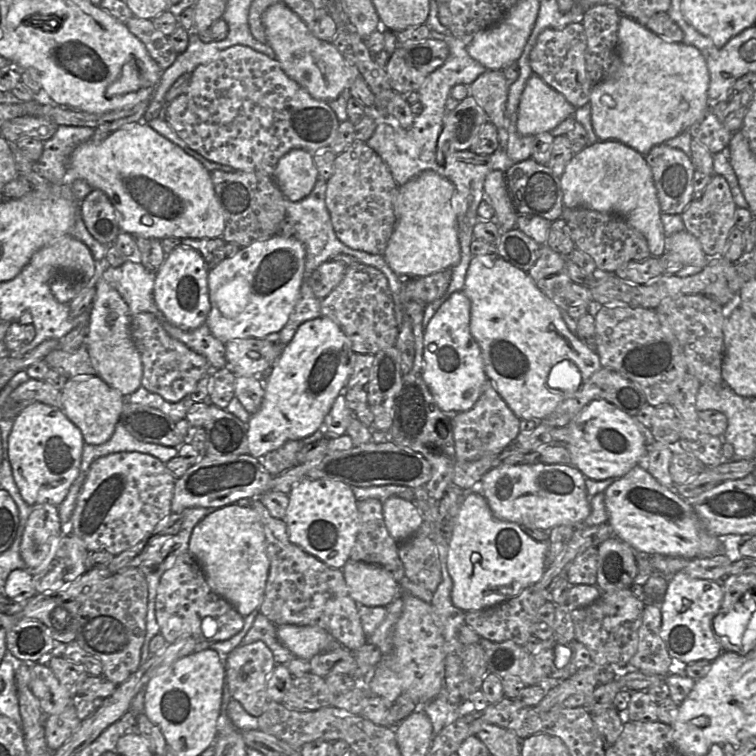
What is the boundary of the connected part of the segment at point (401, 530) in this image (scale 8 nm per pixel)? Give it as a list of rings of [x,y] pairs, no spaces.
[[[389,497],[382,503],[383,518],[390,536],[398,543],[413,537],[423,522],[413,502]]]

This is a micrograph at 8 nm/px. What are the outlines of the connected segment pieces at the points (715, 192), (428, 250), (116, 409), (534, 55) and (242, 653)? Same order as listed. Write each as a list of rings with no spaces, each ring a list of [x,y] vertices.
[[[714,174],[703,195],[699,199],[693,199],[681,214],[684,230],[697,238],[709,259],[723,256],[728,236],[735,227],[736,207],[727,181],[724,177]]]
[[[425,170],[398,186],[394,204],[396,225],[383,257],[401,279],[451,270],[460,262],[458,224],[451,204],[454,192],[454,184],[433,170]]]
[[[80,375],[68,379],[61,392],[61,409],[68,419],[80,429],[84,442],[93,445],[107,442],[120,420],[126,398],[97,375]]]
[[[571,23],[562,30],[548,28],[542,31],[529,56],[532,72],[562,94],[576,109],[590,100],[591,81],[586,72],[586,45],[587,38],[582,23]]]
[[[262,641],[241,644],[224,657],[224,665],[226,683],[232,699],[240,702],[250,715],[259,717],[264,712],[268,701],[267,681],[276,665],[269,647]]]

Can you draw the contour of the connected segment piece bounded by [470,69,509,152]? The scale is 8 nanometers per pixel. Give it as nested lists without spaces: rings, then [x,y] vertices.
[[[487,69],[471,85],[470,95],[487,114],[488,121],[495,125],[499,146],[507,152],[508,130],[505,129],[505,108],[508,83],[501,70]]]

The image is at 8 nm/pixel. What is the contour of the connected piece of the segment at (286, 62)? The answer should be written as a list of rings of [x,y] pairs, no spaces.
[[[285,3],[269,6],[263,16],[267,44],[276,54],[276,59],[286,75],[297,82],[313,98],[329,102],[347,91],[360,75],[357,67],[351,67],[333,43],[315,37],[303,20]]]

